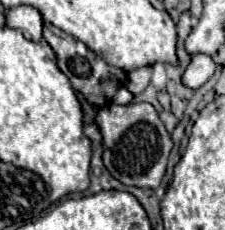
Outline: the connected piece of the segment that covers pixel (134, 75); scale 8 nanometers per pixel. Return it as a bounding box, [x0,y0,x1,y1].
[125,66,153,94]

